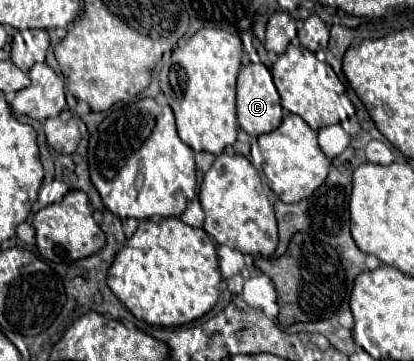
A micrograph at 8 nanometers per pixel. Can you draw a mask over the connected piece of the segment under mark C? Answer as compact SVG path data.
M250 63L240 69L236 83L236 111L240 129L252 137L270 133L282 123L284 111L280 105L280 95L272 83L270 71L262 63Z

